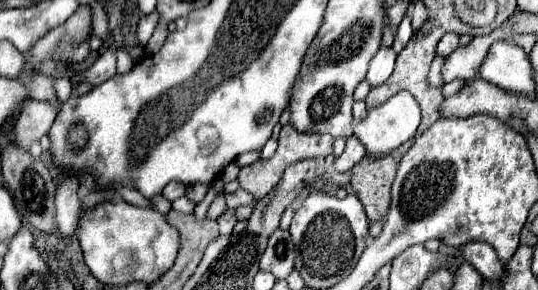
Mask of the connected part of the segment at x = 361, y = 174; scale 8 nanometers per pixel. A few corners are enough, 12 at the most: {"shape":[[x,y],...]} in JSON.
{"shape":[[415,137],[379,160],[363,158],[351,186],[369,222],[387,214],[401,156]]}

